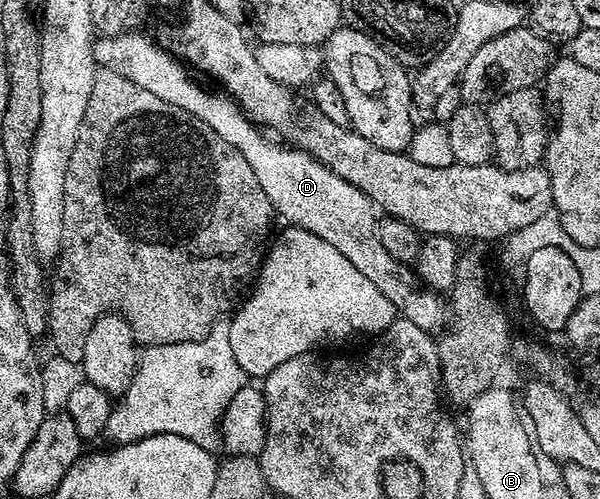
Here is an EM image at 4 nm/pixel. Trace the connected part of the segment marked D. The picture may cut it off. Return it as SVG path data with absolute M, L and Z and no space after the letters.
M136 31L99 39L94 45L95 61L103 69L119 72L124 78L136 82L136 86L144 86L144 90L156 94L156 98L164 98L164 102L180 106L180 110L192 114L197 120L203 120L211 130L220 134L220 138L224 138L224 142L236 146L236 150L248 158L248 166L252 166L275 213L281 219L283 216L287 225L308 230L316 234L316 238L324 238L328 246L336 246L336 250L340 250L340 254L344 254L344 258L348 258L348 262L352 262L352 266L356 266L356 270L360 270L360 274L364 274L364 278L368 278L368 282L372 282L376 290L380 290L380 294L384 294L384 298L394 304L401 319L416 322L420 330L431 334L437 333L442 323L447 323L448 308L443 297L437 291L423 286L407 265L396 262L392 254L384 250L384 242L380 242L378 233L379 217L374 216L375 205L365 192L352 186L352 182L340 178L340 174L307 152L271 138L245 115L237 101L221 91L209 92L201 88L186 73L188 68L182 60L167 51L161 43L153 44L148 37Z

